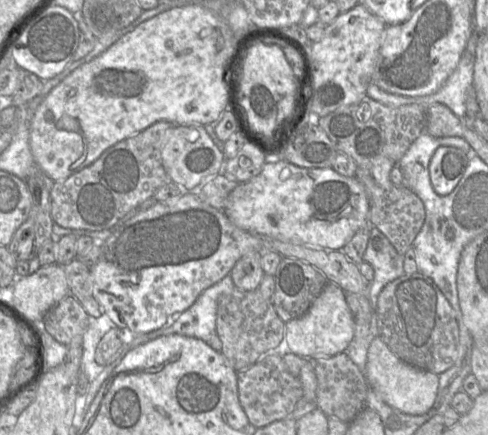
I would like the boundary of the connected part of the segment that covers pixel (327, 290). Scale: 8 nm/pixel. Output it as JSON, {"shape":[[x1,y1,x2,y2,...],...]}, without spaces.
{"shape":[[328,282,307,312,285,324,284,345,287,350,304,358,329,357,344,352,354,338,354,320,346,292]]}

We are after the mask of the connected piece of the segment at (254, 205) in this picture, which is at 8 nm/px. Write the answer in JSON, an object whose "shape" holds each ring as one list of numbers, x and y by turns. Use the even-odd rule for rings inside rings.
{"shape":[[284,159,277,163,265,162,258,175,238,183,222,211,235,226,247,232,331,250,342,250,359,230,371,227,368,196,356,177,343,176,331,167,300,167]]}

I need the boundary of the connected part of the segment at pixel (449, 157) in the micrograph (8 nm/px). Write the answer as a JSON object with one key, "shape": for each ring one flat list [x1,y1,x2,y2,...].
{"shape":[[439,146,429,163,430,181,440,196,451,193,461,180,469,161,467,153,452,146]]}

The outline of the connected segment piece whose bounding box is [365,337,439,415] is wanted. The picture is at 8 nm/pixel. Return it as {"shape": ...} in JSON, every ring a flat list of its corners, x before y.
{"shape":[[375,337,369,345,365,377,369,387,386,404,406,414,425,414,433,406,437,397,439,375,403,362,379,337]]}

